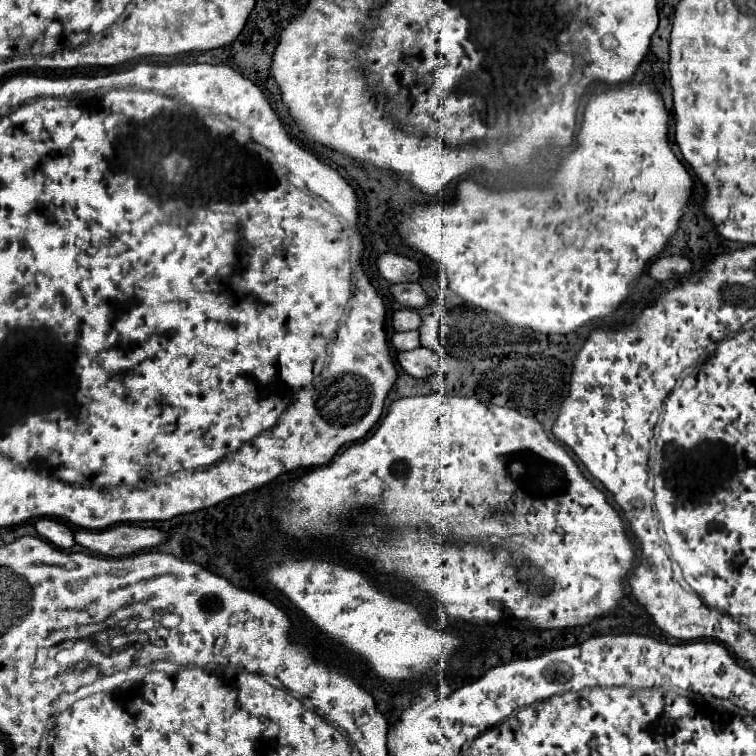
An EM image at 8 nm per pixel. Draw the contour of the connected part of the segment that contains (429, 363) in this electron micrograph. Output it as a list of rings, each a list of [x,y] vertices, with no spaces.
[[[423,346],[409,350],[409,352],[397,352],[397,362],[413,378],[433,376],[439,366],[439,358],[435,356],[435,352],[431,352],[429,348],[423,348]]]

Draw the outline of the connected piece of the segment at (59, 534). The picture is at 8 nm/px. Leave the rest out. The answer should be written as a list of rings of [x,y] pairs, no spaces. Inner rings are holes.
[[[39,518],[35,522],[35,528],[37,528],[37,532],[41,536],[45,536],[51,544],[55,544],[59,548],[69,550],[75,544],[75,538],[73,538],[75,532],[63,520],[57,520],[57,518]]]

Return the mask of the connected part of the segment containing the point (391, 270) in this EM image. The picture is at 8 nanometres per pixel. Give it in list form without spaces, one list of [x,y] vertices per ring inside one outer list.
[[[383,252],[377,258],[377,270],[381,278],[385,278],[389,284],[395,282],[417,282],[421,276],[419,264],[413,262],[407,256],[399,256],[393,252]]]

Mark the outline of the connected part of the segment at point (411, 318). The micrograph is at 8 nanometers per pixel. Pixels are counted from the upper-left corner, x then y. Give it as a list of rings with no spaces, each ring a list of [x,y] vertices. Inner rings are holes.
[[[397,310],[391,316],[391,326],[395,332],[405,332],[405,330],[417,330],[421,326],[421,316],[415,310]]]

